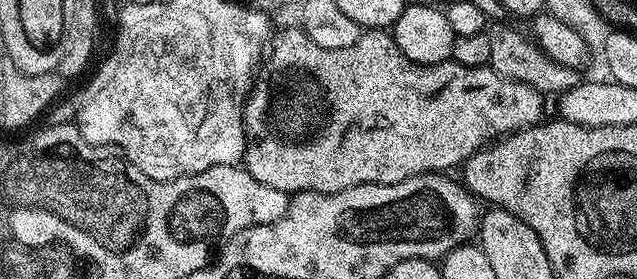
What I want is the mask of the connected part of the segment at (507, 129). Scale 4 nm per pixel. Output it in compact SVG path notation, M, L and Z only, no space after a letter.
M293 25L290 31L285 31L281 36L274 38L271 43L273 52L268 52L267 63L269 59L269 103L261 104L260 90L254 89L249 92L249 97L245 103L245 126L247 128L247 142L245 144L245 153L243 156L243 166L246 171L251 173L251 177L255 177L255 181L259 181L263 185L271 185L271 189L279 189L286 193L300 193L302 191L318 191L324 195L330 195L331 193L339 193L343 189L351 189L355 185L367 185L368 183L378 183L379 185L391 185L395 181L403 181L409 175L426 175L432 171L438 173L449 173L454 169L452 167L460 168L467 162L470 157L475 154L481 147L484 147L496 140L498 137L504 137L506 135L513 134L514 131L521 131L525 127L534 126L542 122L543 116L541 115L545 111L545 102L547 102L546 96L535 90L531 85L526 83L520 83L514 79L508 79L503 77L498 71L493 70L492 67L468 67L467 65L459 65L452 61L448 63L436 63L435 65L423 65L422 63L416 63L408 59L404 53L399 49L399 45L395 45L392 34L385 29L369 29L361 34L359 41L355 41L355 45L351 45L351 49L323 49L319 45L315 45L315 41L307 35L305 31L302 31L300 26Z

